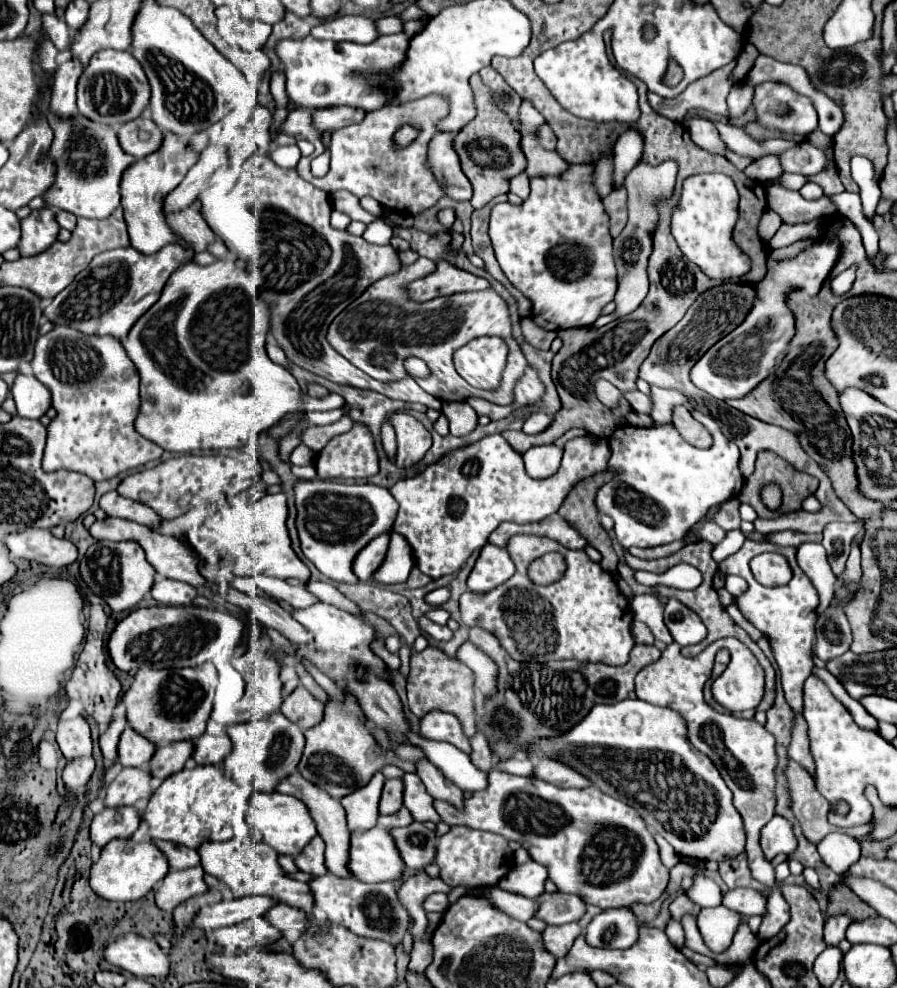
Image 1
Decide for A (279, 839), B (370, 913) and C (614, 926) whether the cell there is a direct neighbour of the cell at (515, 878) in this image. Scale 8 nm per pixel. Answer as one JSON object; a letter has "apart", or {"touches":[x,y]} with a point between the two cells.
{"A":"apart","B":"apart","C":"apart"}

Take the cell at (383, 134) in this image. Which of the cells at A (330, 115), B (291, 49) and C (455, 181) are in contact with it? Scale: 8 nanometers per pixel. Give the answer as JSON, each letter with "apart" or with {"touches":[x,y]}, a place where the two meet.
{"A":{"touches":[350,124]},"B":{"touches":[376,109]},"C":{"touches":[430,169]}}

